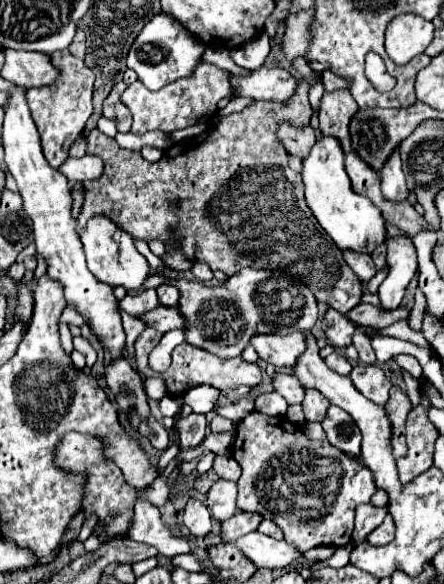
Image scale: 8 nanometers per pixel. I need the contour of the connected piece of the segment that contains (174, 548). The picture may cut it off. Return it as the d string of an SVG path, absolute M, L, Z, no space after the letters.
M149 487L137 491L137 503L135 503L135 521L131 525L129 537L133 541L141 541L147 545L153 545L159 549L165 557L175 557L181 553L191 553L191 547L187 541L179 535L173 535L173 531L163 523L159 509L145 499L145 491Z

